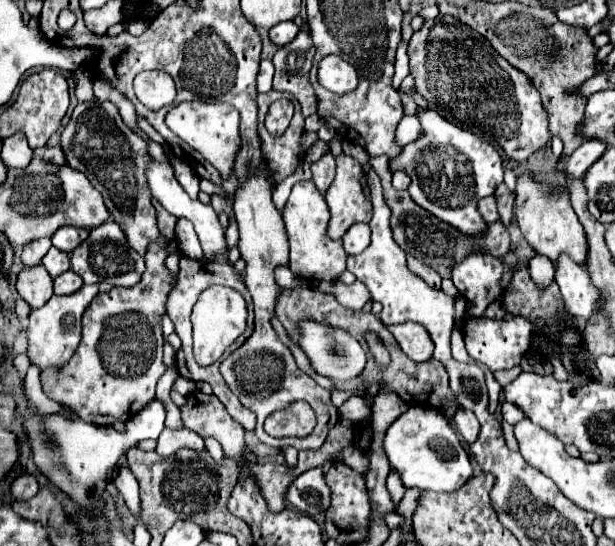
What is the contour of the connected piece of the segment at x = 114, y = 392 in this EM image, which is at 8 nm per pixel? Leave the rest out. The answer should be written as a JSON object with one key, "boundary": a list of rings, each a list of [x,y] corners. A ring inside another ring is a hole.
{"boundary":[[[152,199],[152,205],[156,209],[160,233],[170,239],[170,247],[162,249],[152,243],[146,255],[146,271],[136,285],[102,291],[82,315],[82,341],[72,359],[58,371],[50,367],[40,373],[46,397],[72,407],[80,419],[96,425],[128,421],[144,409],[154,399],[156,381],[166,367],[162,361],[164,337],[160,317],[166,311],[168,291],[176,281],[164,267],[164,257],[178,251],[174,235],[176,217],[168,215],[158,199]]]}

